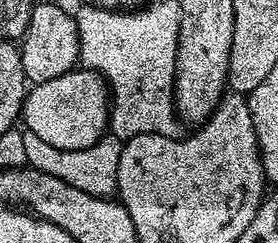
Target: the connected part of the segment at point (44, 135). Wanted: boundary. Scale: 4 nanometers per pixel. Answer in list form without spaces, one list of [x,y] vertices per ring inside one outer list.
[[[74,69],[51,81],[30,86],[25,96],[25,105],[21,108],[21,119],[24,130],[35,133],[35,137],[47,141],[47,145],[55,145],[55,149],[87,149],[106,134],[110,106],[111,96],[105,80],[95,71]]]

